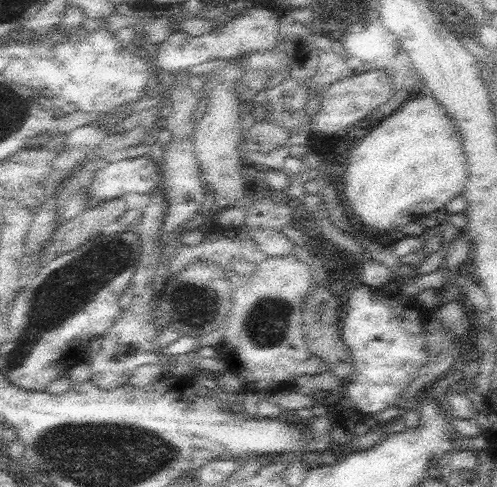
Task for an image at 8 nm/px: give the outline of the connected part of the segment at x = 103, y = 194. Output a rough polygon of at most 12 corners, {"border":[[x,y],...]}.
{"border":[[145,155],[105,163],[85,187],[91,199],[151,195],[161,177]]}

